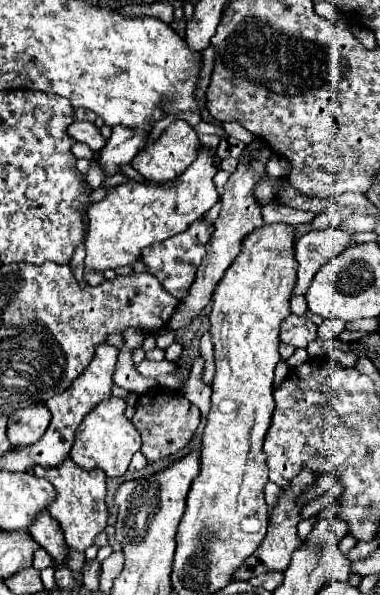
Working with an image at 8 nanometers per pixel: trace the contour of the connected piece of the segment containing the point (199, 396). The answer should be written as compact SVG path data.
M200 356L200 358L196 358L196 364L194 364L192 370L190 370L190 378L188 378L188 382L184 384L182 394L184 394L192 404L198 406L198 410L200 410L202 416L208 416L208 412L210 412L210 394L212 394L212 388L206 386L206 384L200 380L202 370L204 370L204 358Z

